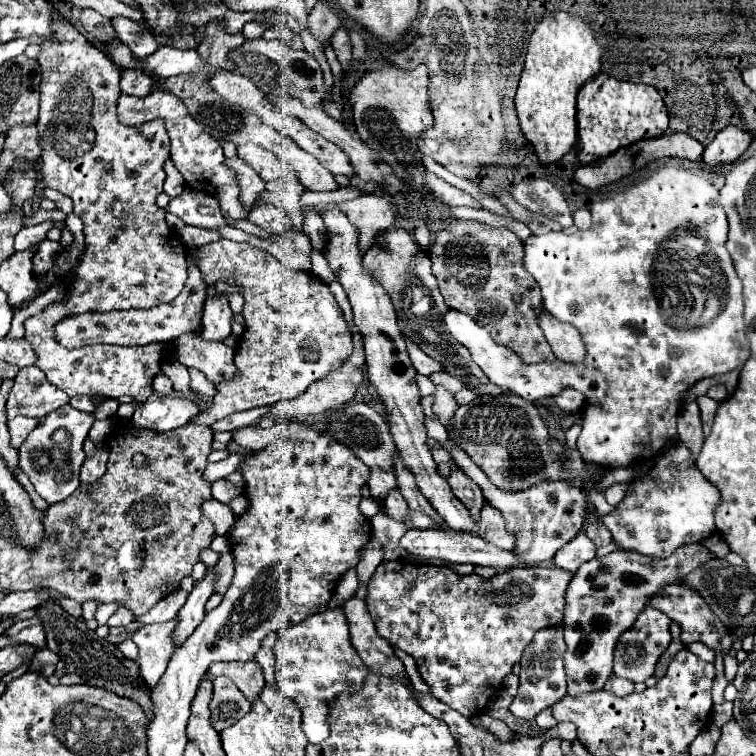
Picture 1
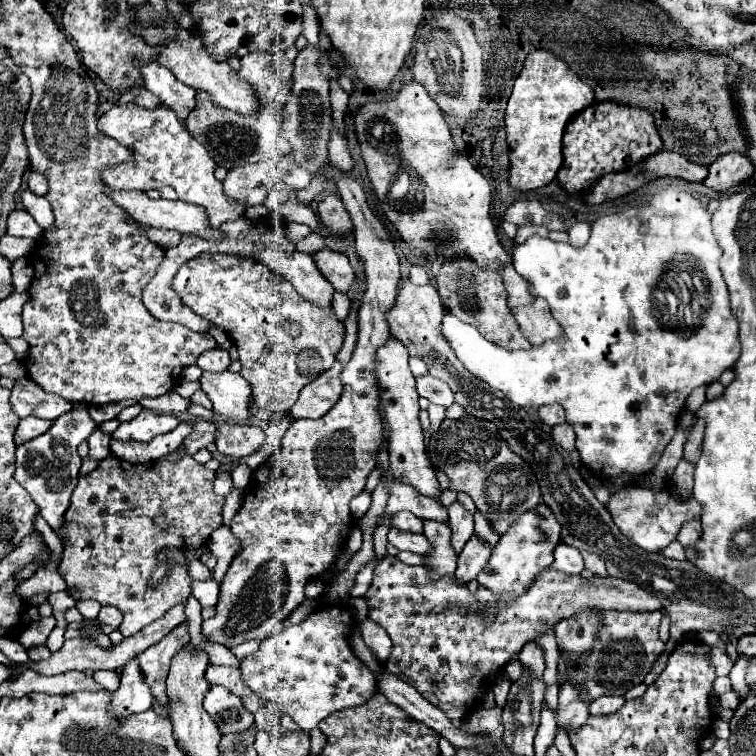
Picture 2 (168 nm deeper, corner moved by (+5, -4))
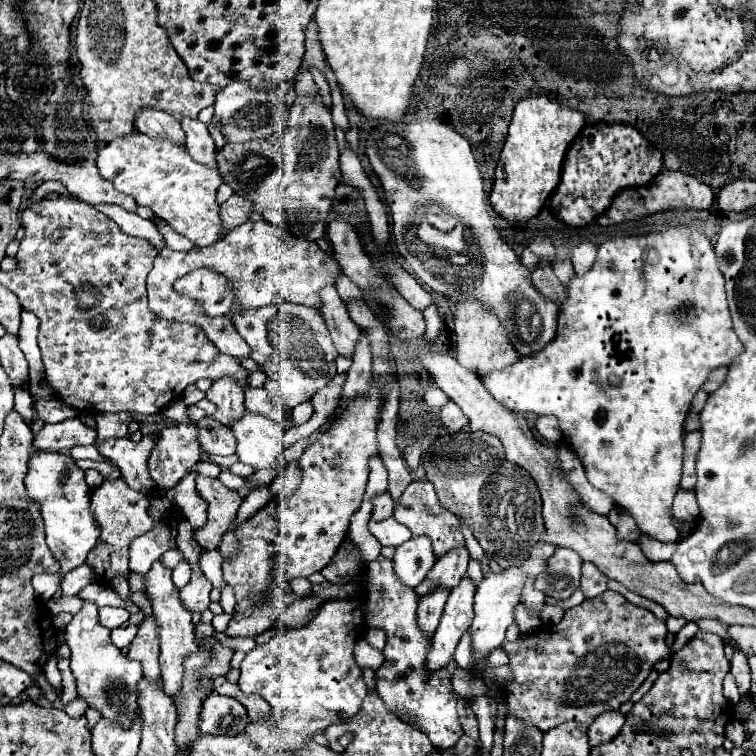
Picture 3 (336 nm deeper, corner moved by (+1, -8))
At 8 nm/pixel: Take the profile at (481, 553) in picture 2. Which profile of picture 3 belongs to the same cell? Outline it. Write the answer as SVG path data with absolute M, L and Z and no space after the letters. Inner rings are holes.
M463 577L463 581L451 591L441 623L431 639L431 651L427 653L427 673L445 667L455 653L461 635L471 627L473 621L473 583Z

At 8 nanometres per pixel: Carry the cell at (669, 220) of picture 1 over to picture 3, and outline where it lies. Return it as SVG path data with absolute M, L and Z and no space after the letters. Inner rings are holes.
M669 227L663 233L607 239L605 243L599 245L597 261L595 261L593 269L589 273L585 273L583 277L575 277L565 287L567 299L559 309L559 327L557 327L555 339L543 351L537 351L529 357L521 357L517 363L505 367L503 371L489 373L487 377L481 379L483 385L491 391L491 395L499 403L509 407L511 411L557 417L565 441L571 445L571 449L575 451L575 455L579 457L579 461L583 463L583 467L587 471L589 483L593 487L605 491L607 495L611 495L611 499L639 523L639 529L645 535L649 535L657 541L663 541L663 543L671 543L671 541L679 539L679 531L671 519L671 503L679 489L679 481L681 481L681 473L683 473L683 425L689 407L691 407L691 399L701 389L701 385L705 383L707 375L713 369L717 369L721 365L729 365L739 355L739 351L743 351L743 345L733 331L723 285L725 285L725 281L723 281L721 271L717 269L715 251L713 251L711 241L703 233L697 233L693 229Z

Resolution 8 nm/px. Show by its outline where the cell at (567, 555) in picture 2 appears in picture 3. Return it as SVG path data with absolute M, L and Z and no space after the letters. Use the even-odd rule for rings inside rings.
M557 549L547 561L547 571L535 579L535 589L553 599L569 599L581 583L583 559L575 551Z

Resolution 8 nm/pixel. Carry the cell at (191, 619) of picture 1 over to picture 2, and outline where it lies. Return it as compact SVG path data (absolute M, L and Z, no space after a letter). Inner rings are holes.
M189 621L181 623L179 627L175 627L175 631L171 631L169 635L165 635L159 643L151 645L147 651L143 651L139 655L139 663L143 669L143 675L151 687L151 693L155 699L165 701L165 679L167 679L167 671L171 665L173 655L189 643L189 633L187 633L187 625Z

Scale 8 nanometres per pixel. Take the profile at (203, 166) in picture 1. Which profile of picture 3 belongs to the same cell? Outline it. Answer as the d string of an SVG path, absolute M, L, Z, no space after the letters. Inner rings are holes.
M135 131L133 135L103 145L97 155L97 167L99 175L111 181L117 191L131 195L137 205L149 207L155 217L167 221L195 247L207 247L219 239L221 219L215 193L223 179L217 169L193 161L185 147L177 147L169 141L155 141Z

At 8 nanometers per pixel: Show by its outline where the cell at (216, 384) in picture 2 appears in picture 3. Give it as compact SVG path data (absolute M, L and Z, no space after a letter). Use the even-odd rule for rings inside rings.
M245 411L241 421L233 423L233 435L237 439L237 459L241 463L251 465L253 469L279 469L279 473L285 471L285 467L279 463L279 457L283 453L279 425L257 415L251 411Z

